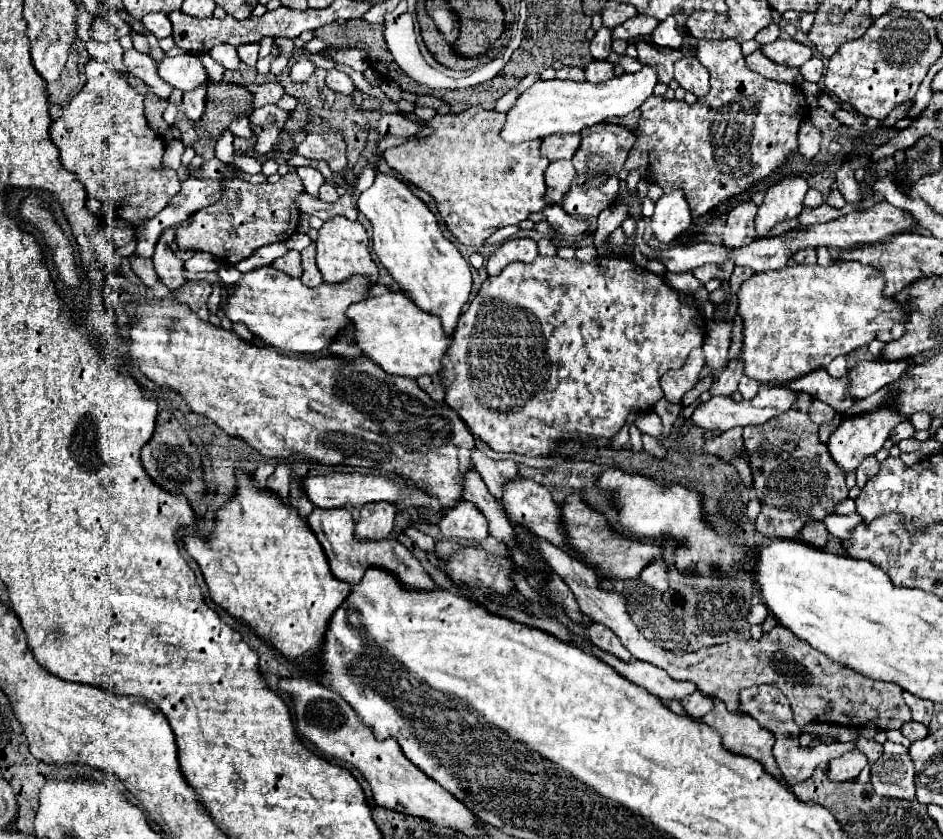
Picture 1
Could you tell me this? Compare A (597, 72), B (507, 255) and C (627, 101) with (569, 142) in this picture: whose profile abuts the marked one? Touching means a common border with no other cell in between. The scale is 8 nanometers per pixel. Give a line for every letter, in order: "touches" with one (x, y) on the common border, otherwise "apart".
A: apart
B: apart
C: touches (561, 133)

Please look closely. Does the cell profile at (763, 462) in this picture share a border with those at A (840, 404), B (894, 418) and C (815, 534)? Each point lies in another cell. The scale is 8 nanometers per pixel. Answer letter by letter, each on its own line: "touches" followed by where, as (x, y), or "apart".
A: touches (805, 392)
B: touches (833, 458)
C: touches (807, 522)

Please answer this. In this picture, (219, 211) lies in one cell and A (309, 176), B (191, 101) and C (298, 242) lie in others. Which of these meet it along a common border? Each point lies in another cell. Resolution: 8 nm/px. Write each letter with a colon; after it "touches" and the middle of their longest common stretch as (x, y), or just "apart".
A: touches (301, 181)
B: apart
C: touches (290, 236)

